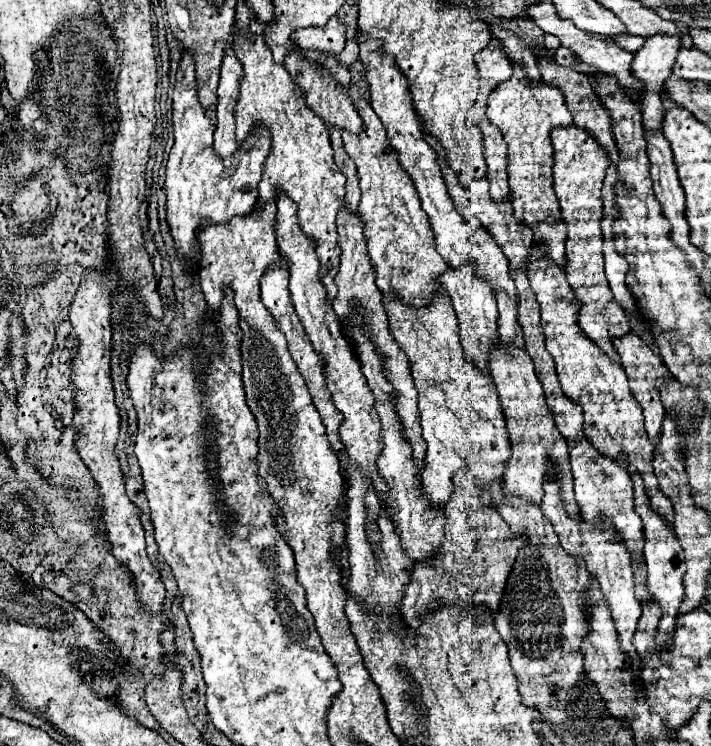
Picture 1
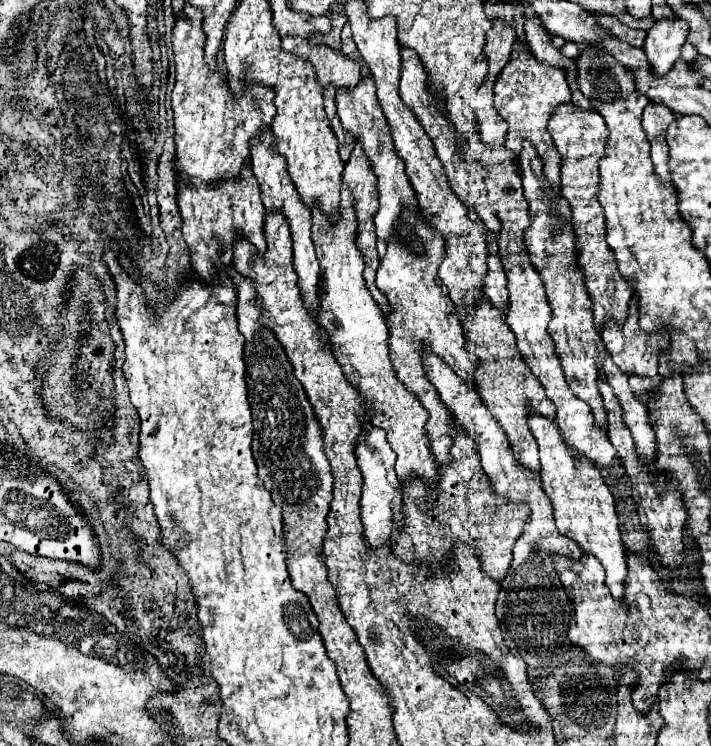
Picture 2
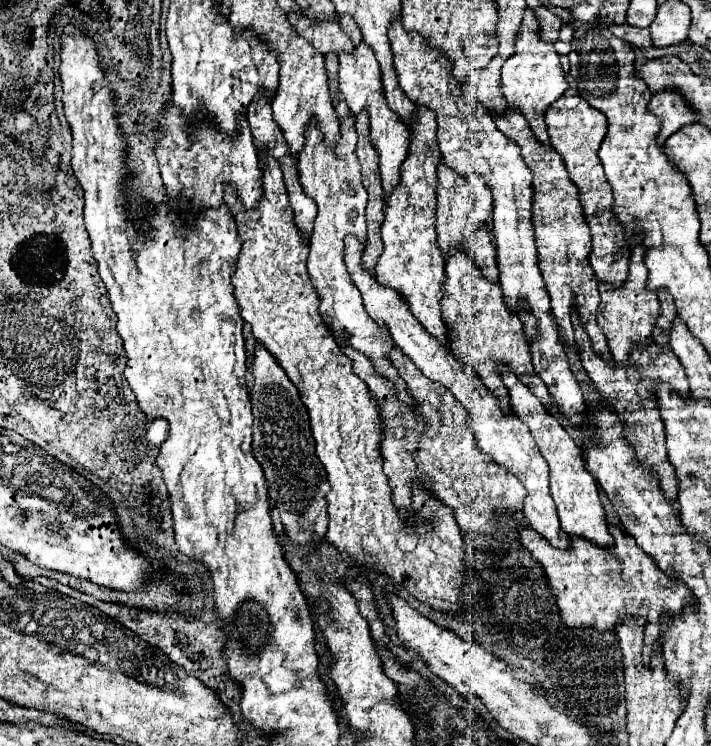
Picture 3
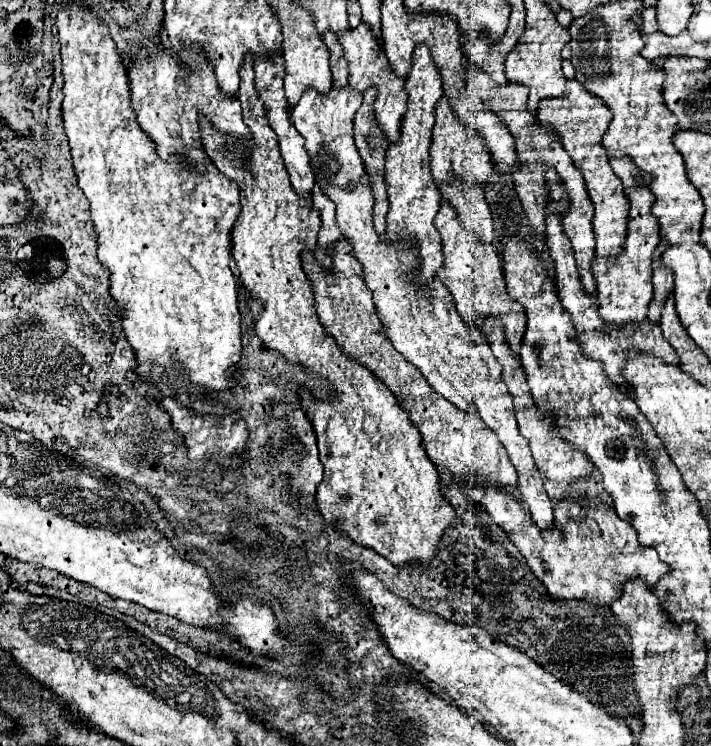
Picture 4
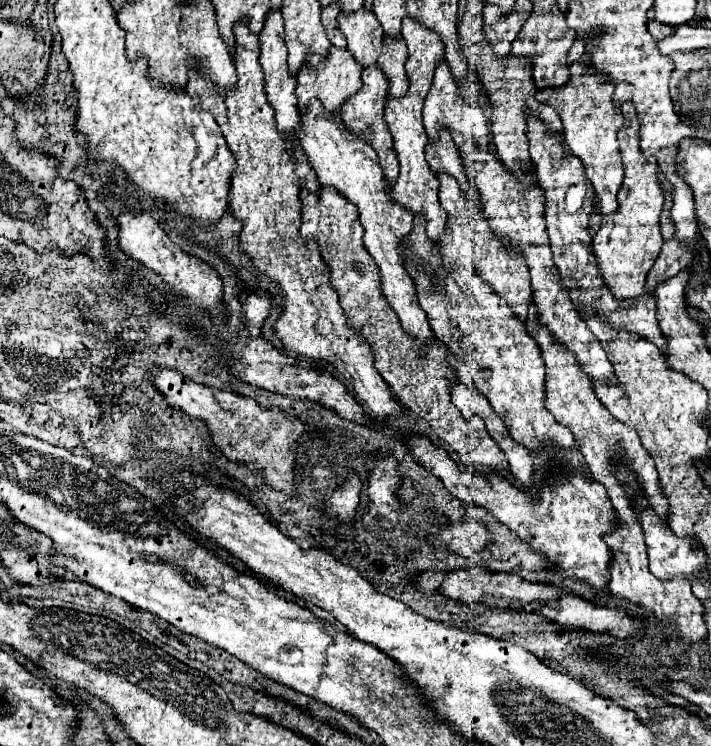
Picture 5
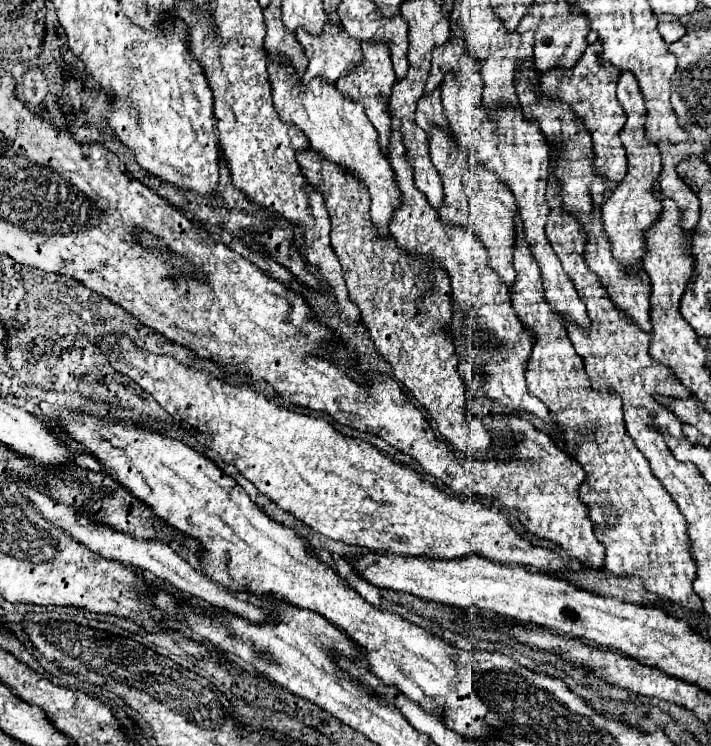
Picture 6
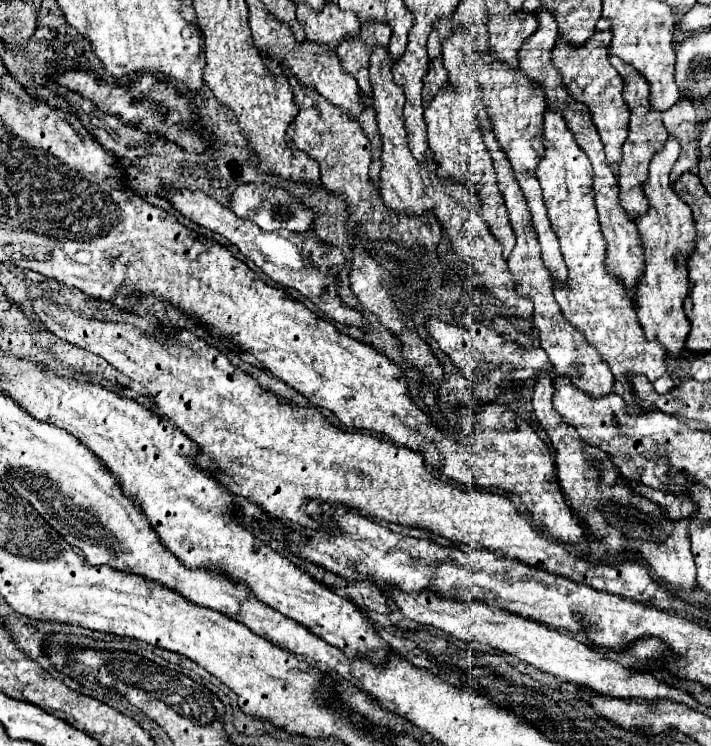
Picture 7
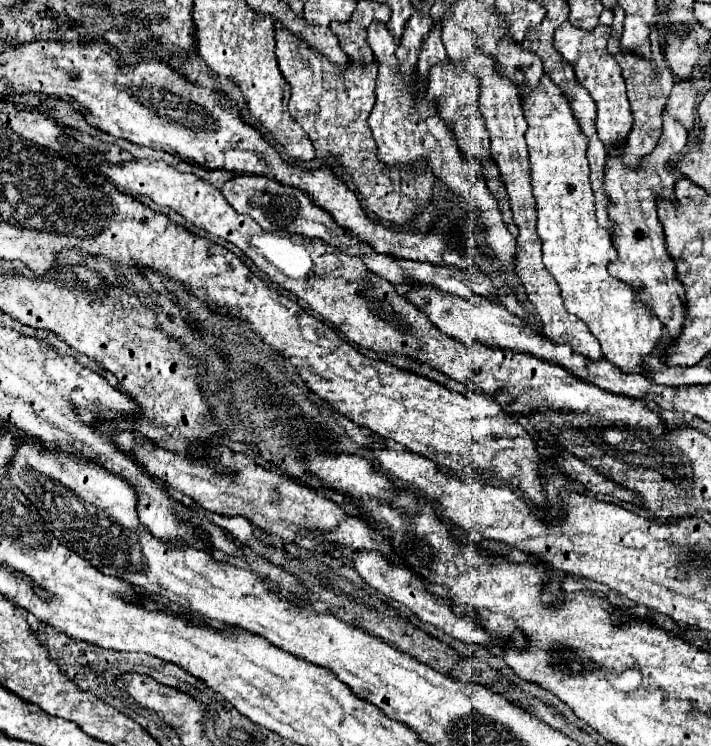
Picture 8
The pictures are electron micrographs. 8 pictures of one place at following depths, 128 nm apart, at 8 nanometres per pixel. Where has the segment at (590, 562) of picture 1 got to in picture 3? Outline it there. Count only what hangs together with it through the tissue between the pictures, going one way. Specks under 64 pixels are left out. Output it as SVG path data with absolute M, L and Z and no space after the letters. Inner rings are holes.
M502 368L500 378L508 386L508 394L510 394L510 400L512 400L512 410L518 414L518 418L524 424L528 424L528 428L530 428L544 460L548 462L550 490L552 490L552 498L556 502L556 510L558 510L562 530L566 534L584 536L586 540L590 540L590 542L594 542L602 548L610 548L614 540L608 532L608 522L604 518L604 508L602 508L602 502L598 498L598 484L596 484L596 478L586 470L586 462L580 458L582 456L580 446L576 446L576 442L562 428L562 424L554 416L548 414L548 410L540 404L540 400L528 390L528 386L524 386L518 380L518 376L510 368Z

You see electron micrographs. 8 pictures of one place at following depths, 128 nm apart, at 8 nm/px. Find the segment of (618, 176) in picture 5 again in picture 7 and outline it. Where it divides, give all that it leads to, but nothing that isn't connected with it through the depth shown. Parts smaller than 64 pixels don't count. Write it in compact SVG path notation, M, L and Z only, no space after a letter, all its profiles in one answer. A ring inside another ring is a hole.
M596 30L588 42L580 44L580 48L572 48L572 44L558 38L554 52L552 52L552 62L562 72L564 84L572 92L572 96L578 102L588 104L590 116L594 120L594 126L600 132L600 140L602 140L604 150L606 150L606 158L610 162L620 162L622 144L626 142L626 136L628 136L630 112L628 112L628 104L622 98L622 90L624 90L622 76L608 62L610 40L612 40L610 30Z

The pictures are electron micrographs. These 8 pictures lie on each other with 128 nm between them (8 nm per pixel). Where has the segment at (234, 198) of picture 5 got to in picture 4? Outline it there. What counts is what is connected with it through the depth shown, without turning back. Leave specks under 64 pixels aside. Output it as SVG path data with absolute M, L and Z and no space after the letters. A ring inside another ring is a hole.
M252 56L244 60L244 68L240 70L238 100L242 102L244 122L252 132L252 156L248 158L246 168L240 168L240 164L232 164L228 156L220 156L220 150L218 150L220 140L216 140L216 136L214 136L214 142L210 140L208 144L216 148L212 160L220 168L220 172L236 180L240 186L242 210L236 220L236 228L232 236L232 244L234 244L232 256L236 260L242 286L248 288L252 296L258 296L264 306L264 310L256 320L256 334L264 340L268 348L278 350L280 354L284 354L288 360L296 364L304 364L318 376L326 378L334 388L330 402L316 400L310 392L302 392L302 408L308 412L308 418L314 426L314 432L318 438L320 462L324 464L324 480L316 490L316 502L320 506L320 512L324 514L326 522L338 524L338 528L346 532L356 544L376 550L394 566L404 566L404 564L410 564L412 560L422 560L422 562L432 560L440 544L440 536L446 532L456 512L454 508L450 508L448 502L442 500L438 470L428 460L422 448L420 430L412 426L408 414L402 410L396 396L368 368L364 368L360 362L352 360L350 356L344 356L336 340L324 330L324 326L320 324L320 318L316 316L312 282L302 270L300 252L316 244L314 228L320 228L320 218L314 214L312 202L298 196L290 184L290 176L280 156L278 136L270 128L264 102L260 100L254 88Z

